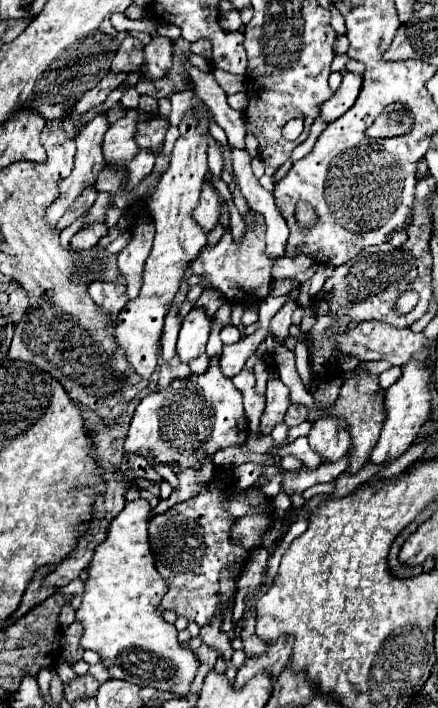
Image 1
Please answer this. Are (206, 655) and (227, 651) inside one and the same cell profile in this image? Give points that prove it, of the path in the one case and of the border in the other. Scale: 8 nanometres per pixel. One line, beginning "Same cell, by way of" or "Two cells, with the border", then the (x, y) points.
Two cells, with the border (199, 636), (200, 639), (203, 639), (203, 642), (206, 645), (208, 645), (208, 647), (216, 648), (216, 651), (219, 651), (220, 655)

